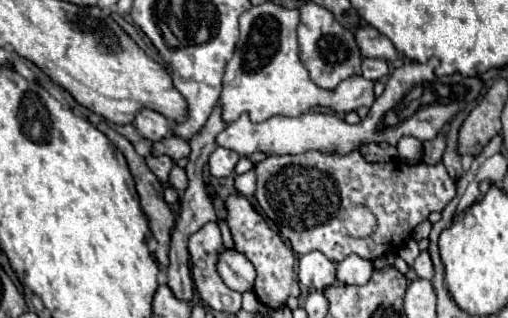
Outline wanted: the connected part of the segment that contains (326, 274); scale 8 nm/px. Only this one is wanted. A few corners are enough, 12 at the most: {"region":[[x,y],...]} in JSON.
{"region":[[323,253],[301,255],[297,275],[323,291],[335,283],[335,263]]}

